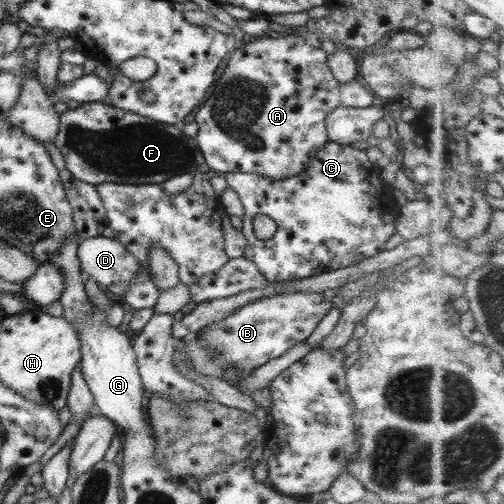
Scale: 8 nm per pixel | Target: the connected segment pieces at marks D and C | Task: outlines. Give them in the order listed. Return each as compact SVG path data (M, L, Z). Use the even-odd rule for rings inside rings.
M103 235L82 239L77 247L80 271L105 286L110 297L123 296L140 266L118 240Z
M327 141L309 158L307 170L278 181L253 173L226 173L226 185L237 194L244 208L240 232L246 244L242 257L252 262L267 281L277 283L347 267L355 256L375 256L383 250L385 241L394 233L394 217L399 199L381 183L378 169L366 155L365 150ZM255 214L268 216L275 222L277 230L273 238L257 240L251 234L251 218Z

